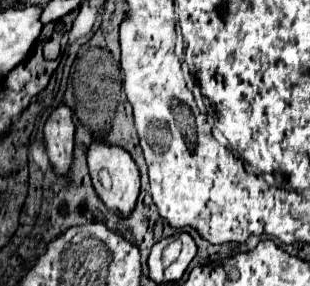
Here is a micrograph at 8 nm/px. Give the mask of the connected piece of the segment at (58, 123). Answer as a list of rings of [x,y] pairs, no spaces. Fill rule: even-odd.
[[[60,105],[44,125],[44,141],[50,165],[56,175],[66,177],[72,169],[74,147],[74,119],[66,105]]]

